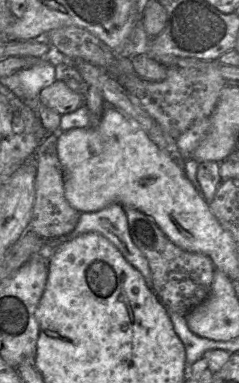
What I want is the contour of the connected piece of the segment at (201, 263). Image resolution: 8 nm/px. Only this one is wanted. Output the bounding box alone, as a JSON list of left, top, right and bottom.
[122,208,215,316]

